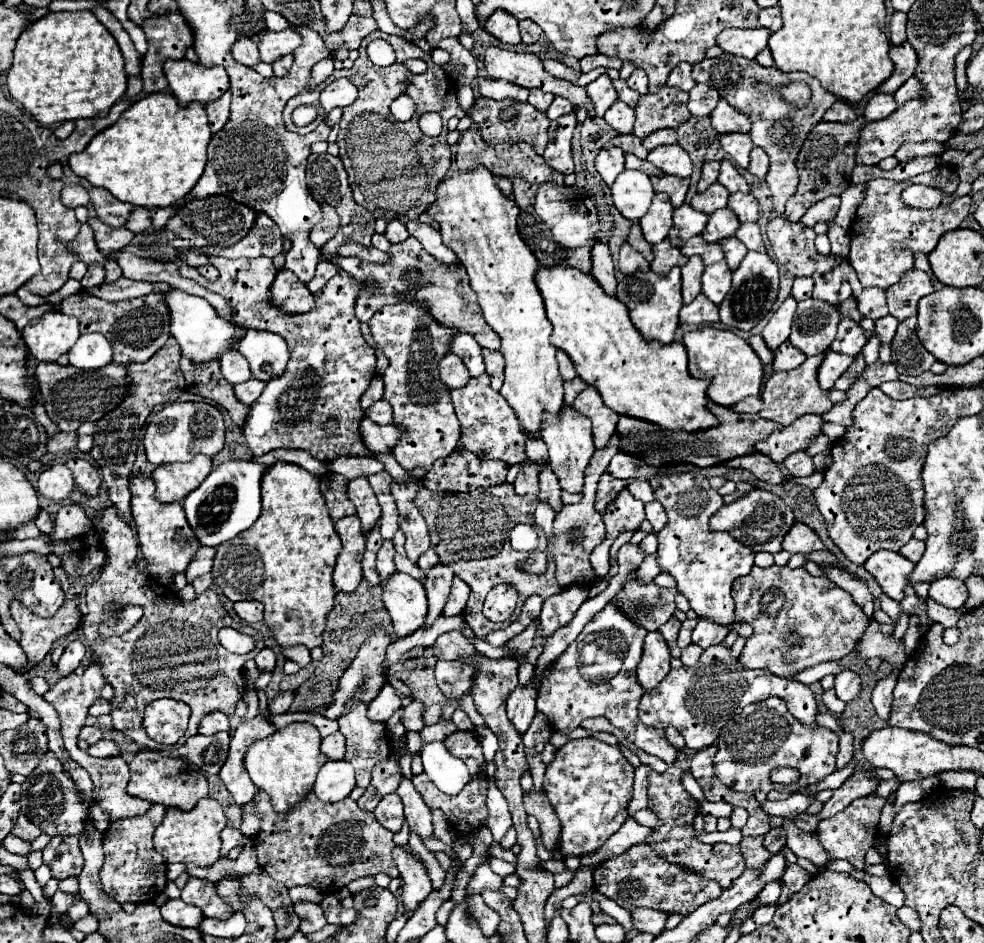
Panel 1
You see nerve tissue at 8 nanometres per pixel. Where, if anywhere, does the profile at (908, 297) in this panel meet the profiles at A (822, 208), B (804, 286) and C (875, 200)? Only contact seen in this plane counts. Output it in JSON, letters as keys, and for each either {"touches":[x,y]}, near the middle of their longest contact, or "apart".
{"A":"apart","B":"apart","C":{"touches":[899,278]}}

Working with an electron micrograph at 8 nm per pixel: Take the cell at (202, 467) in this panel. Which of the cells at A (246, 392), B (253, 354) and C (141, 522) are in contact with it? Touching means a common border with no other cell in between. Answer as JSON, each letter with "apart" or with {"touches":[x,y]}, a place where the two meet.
{"A":"apart","B":"apart","C":{"touches":[157,499]}}

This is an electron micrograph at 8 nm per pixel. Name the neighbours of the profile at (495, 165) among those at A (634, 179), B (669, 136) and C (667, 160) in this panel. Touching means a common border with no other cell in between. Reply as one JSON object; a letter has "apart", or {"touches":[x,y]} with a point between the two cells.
{"A":"apart","B":"apart","C":"apart"}

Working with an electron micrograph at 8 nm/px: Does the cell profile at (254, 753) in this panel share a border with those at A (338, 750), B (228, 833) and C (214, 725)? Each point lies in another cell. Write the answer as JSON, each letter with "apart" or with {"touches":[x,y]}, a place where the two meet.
{"A":{"touches":[321,750]},"B":"apart","C":"apart"}

